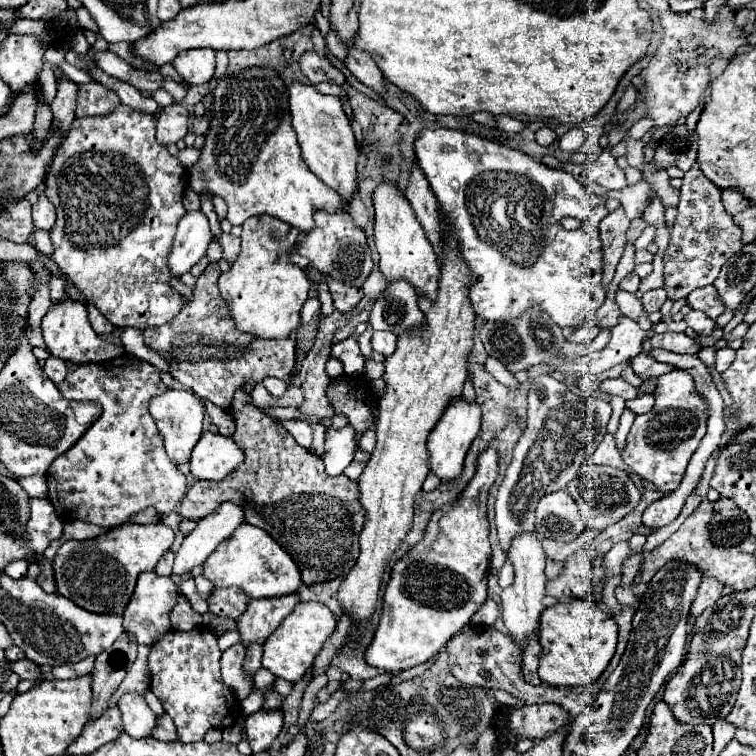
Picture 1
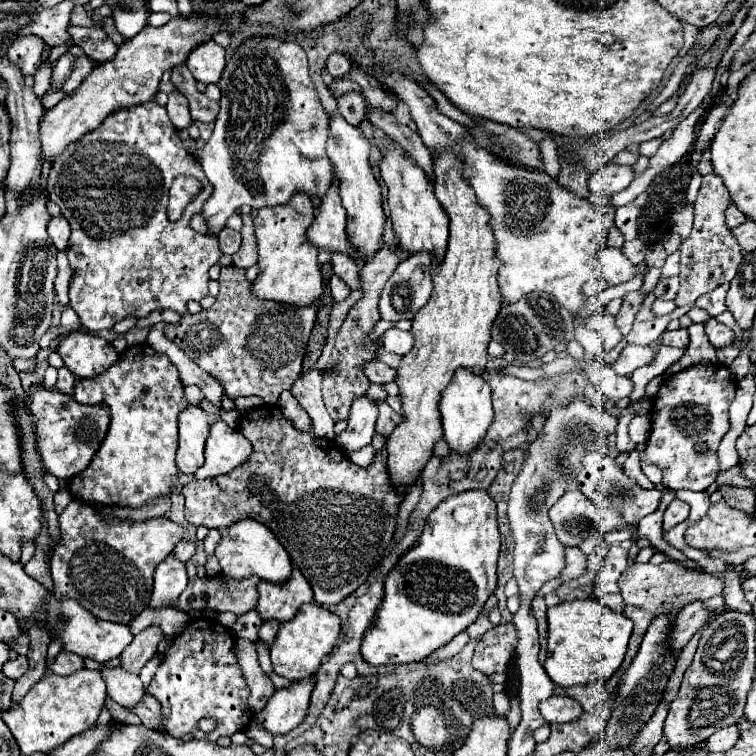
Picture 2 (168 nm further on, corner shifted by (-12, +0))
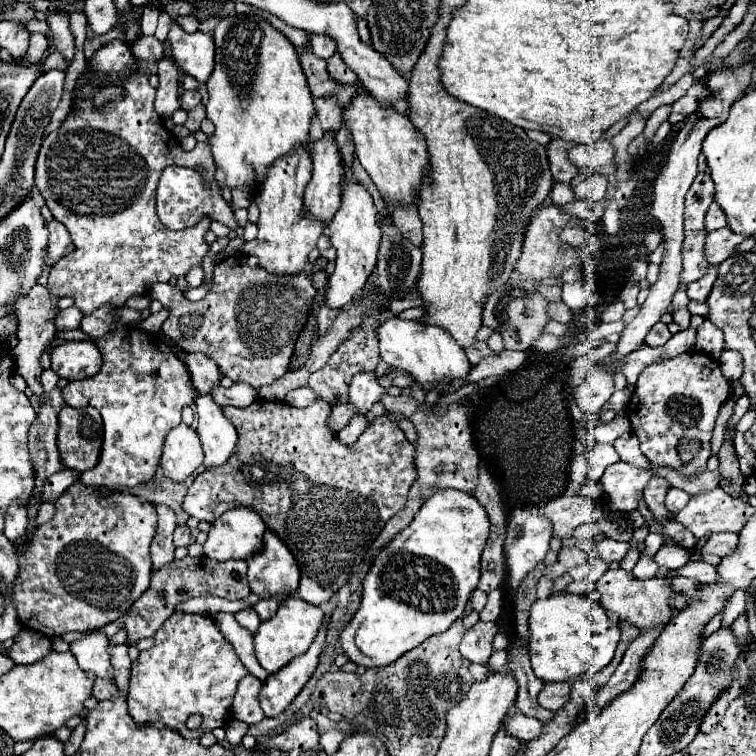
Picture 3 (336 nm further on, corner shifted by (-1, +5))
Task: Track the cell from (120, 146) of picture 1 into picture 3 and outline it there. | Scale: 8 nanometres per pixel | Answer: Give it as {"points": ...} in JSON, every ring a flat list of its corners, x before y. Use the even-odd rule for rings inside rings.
{"points":[[133,74,127,78,127,92,121,100,109,102,101,108,81,102,65,122,45,136,37,164,35,164,35,188,45,198,55,220,59,220,71,234,73,252,57,260,49,272,49,290,55,296,69,296,75,300,75,306,83,316,93,314,99,306,111,304,121,308,129,298,147,294,155,282,169,282,185,278,193,266,201,266,203,258,209,252,205,232,209,230,211,218,199,220,199,228,185,228,179,232,167,230,155,212,155,190,159,176,165,166,177,164,201,170,205,184,211,184,215,178,215,164,205,142,203,132,195,132,197,146,186,151,173,140,173,134,163,126,163,120,153,110,155,88,149,84,147,76]]}

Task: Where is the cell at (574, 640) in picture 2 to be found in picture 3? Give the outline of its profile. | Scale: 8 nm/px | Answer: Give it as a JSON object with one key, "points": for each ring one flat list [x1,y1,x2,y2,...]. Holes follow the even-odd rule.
{"points":[[569,592,551,594,545,600,537,600,531,606,531,614,529,614,529,656,531,656,533,672,543,682,573,680,581,674,597,674,613,660,619,636,621,636,619,624,607,616,607,612,599,602,581,594,569,594]]}

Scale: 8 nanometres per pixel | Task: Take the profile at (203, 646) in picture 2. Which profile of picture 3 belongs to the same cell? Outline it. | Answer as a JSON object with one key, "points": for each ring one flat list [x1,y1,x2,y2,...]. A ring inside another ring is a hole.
{"points":[[175,612,155,632,155,646,141,652,133,664,129,714,137,724,163,722,169,728,179,728,185,738,201,738,201,734,227,724,237,684,247,674,235,648,225,640,211,616],[191,714,201,714,203,718,197,730,185,726]]}

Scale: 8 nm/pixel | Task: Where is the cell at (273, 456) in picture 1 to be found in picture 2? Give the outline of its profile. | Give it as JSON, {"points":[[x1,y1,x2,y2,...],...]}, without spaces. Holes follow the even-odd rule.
{"points":[[276,405,258,407,256,413,252,413,252,429,240,431,252,443,250,459,232,469,228,475,184,485,180,493,186,497,186,521,208,529,224,529,238,519,258,519,272,529,290,559,308,579,318,605,336,605,344,601,368,581,378,563,386,557,396,529,398,509,404,501,404,497,390,483,386,447,374,455,374,461,368,467,358,467,344,457,340,449,336,449,334,441,322,439,312,431,298,431,288,419,282,417,282,411]]}

